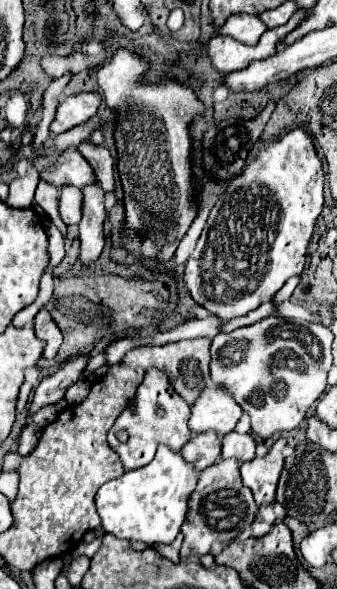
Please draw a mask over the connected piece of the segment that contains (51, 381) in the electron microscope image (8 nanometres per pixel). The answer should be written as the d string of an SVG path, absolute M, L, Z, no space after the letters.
M80 355L80 357L64 363L54 375L44 377L34 391L34 399L32 399L32 405L30 405L28 419L32 419L34 413L38 413L42 407L58 403L64 397L66 389L78 381L86 363L88 363L88 355Z

